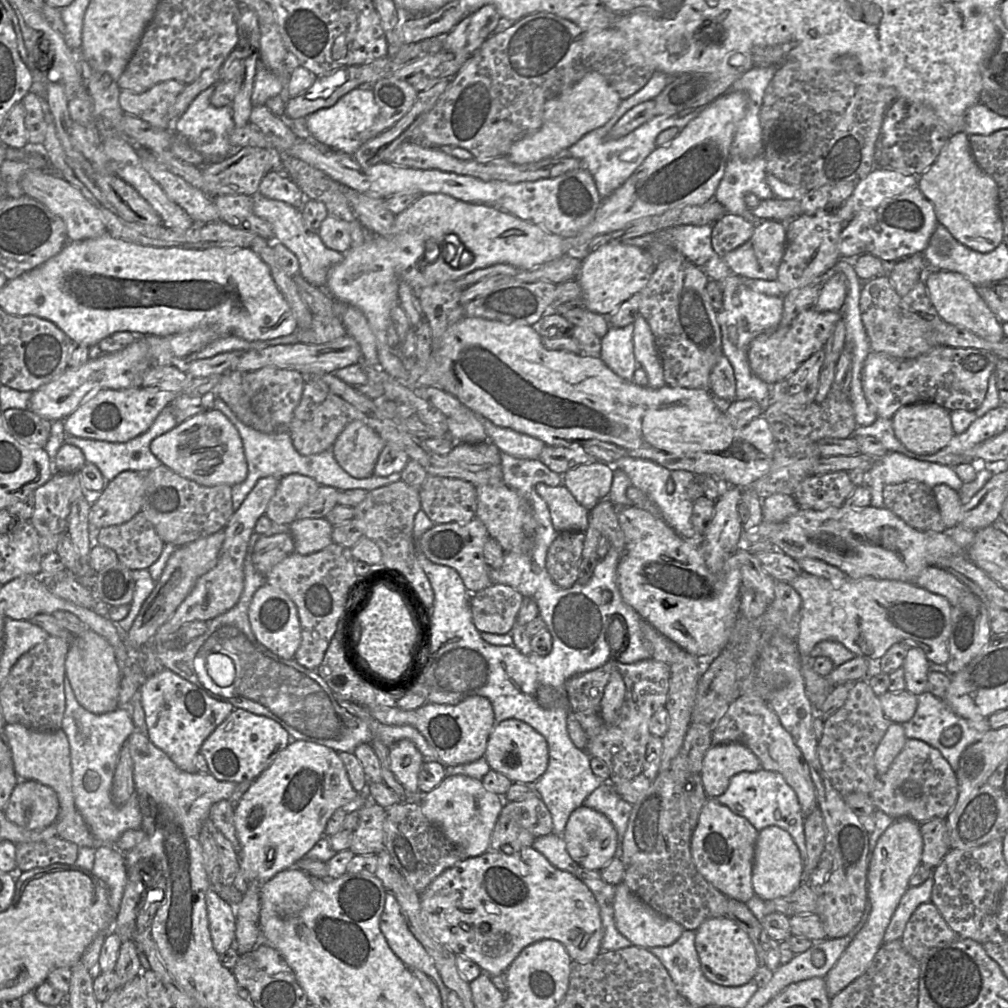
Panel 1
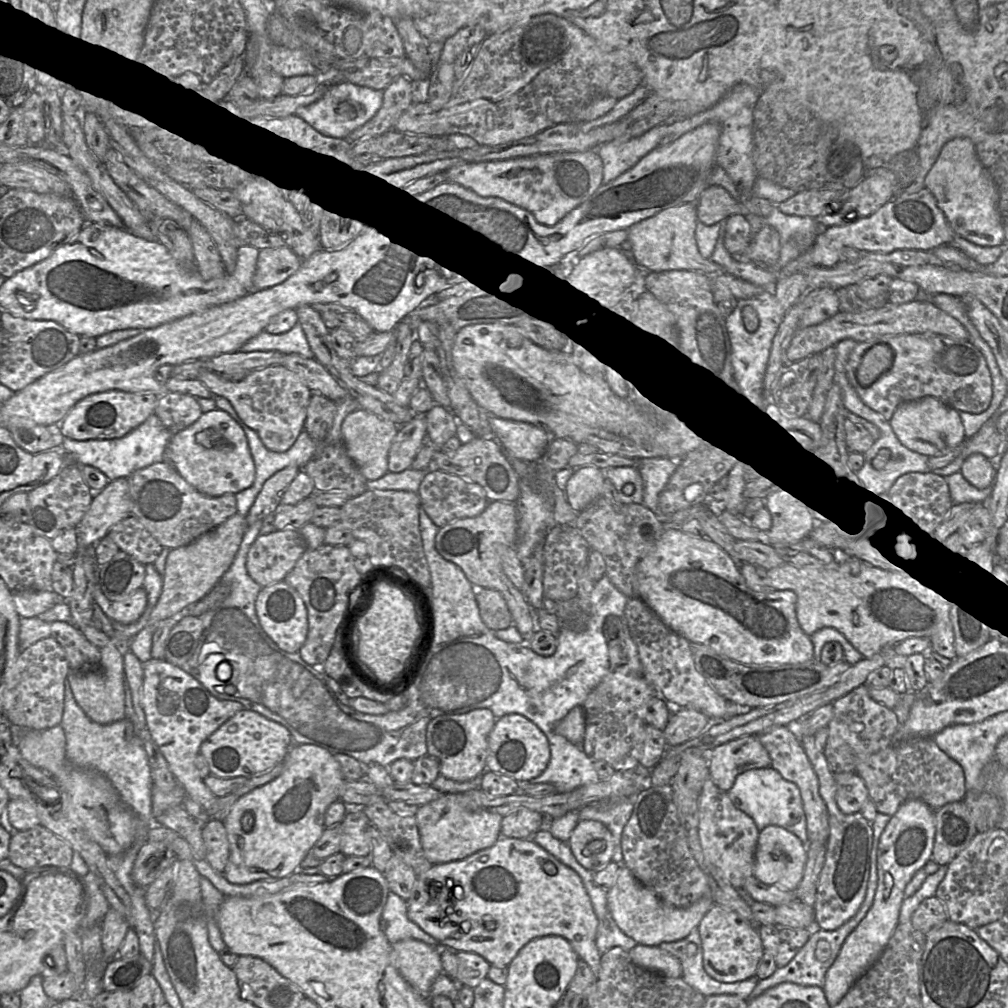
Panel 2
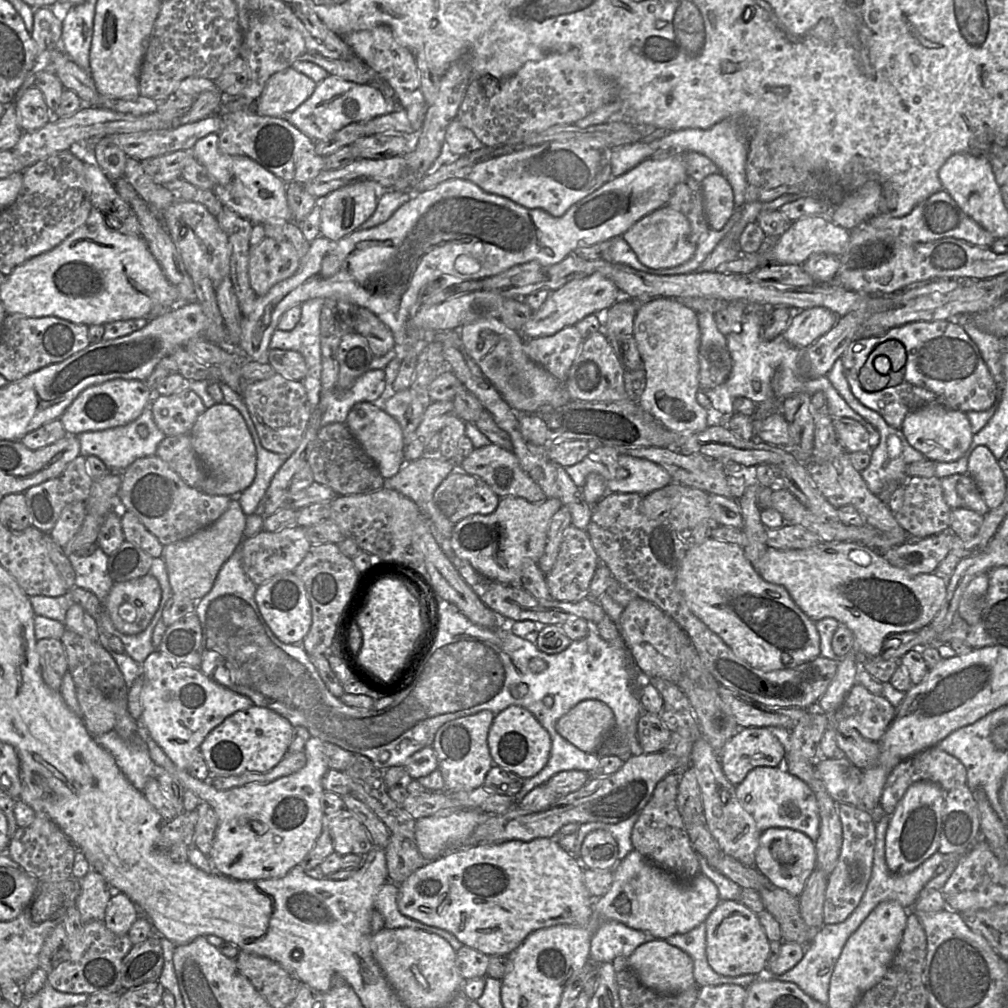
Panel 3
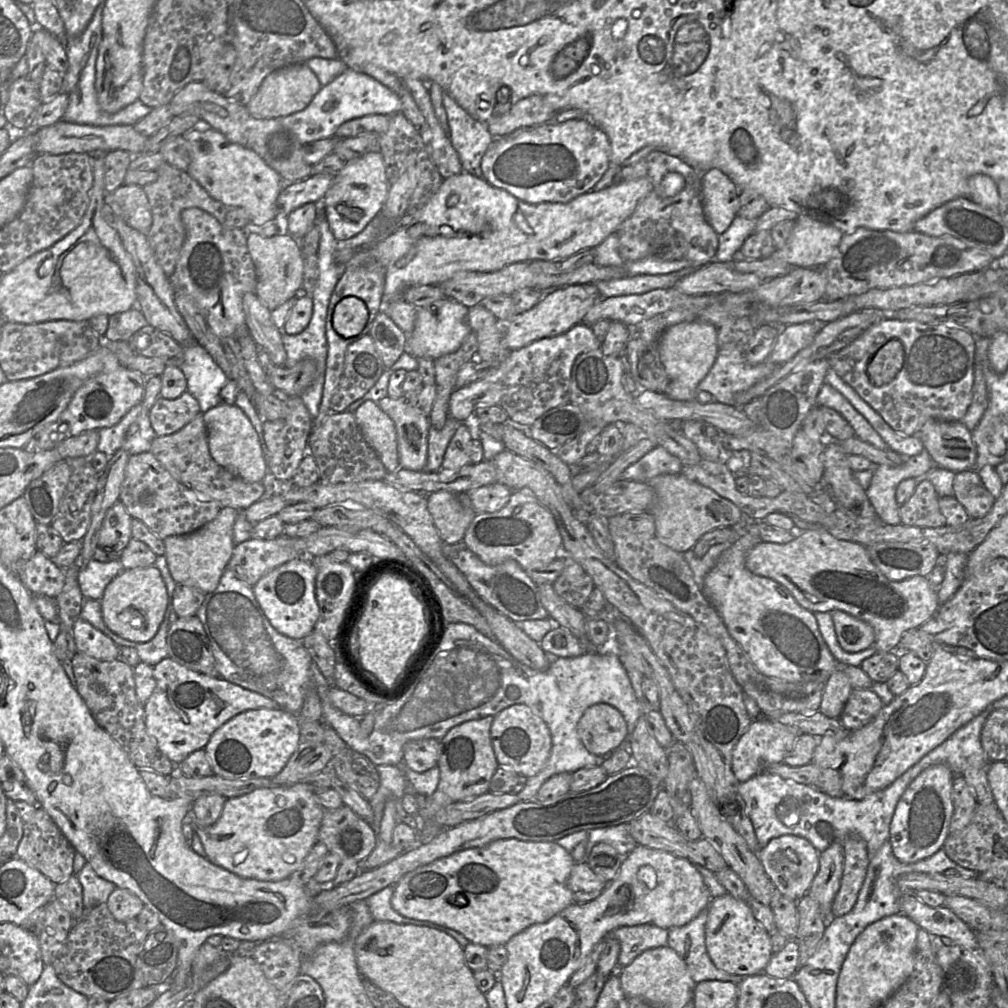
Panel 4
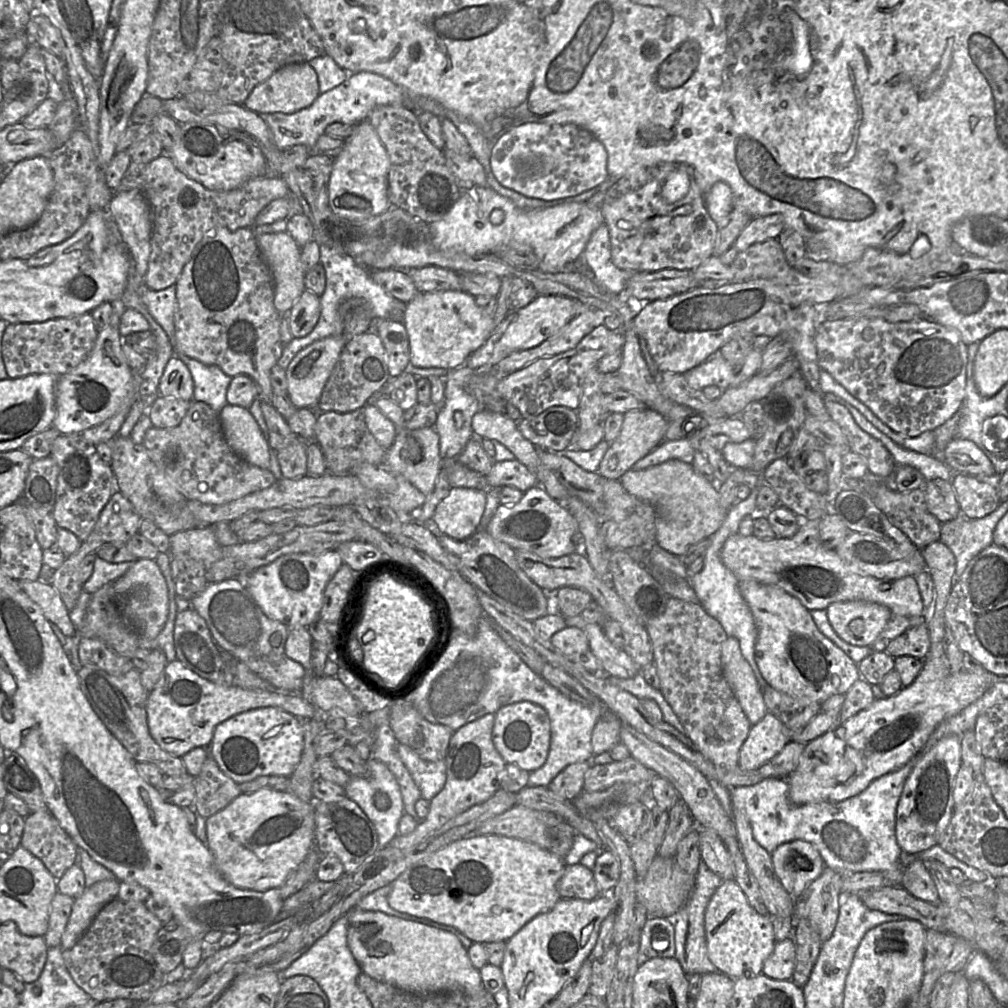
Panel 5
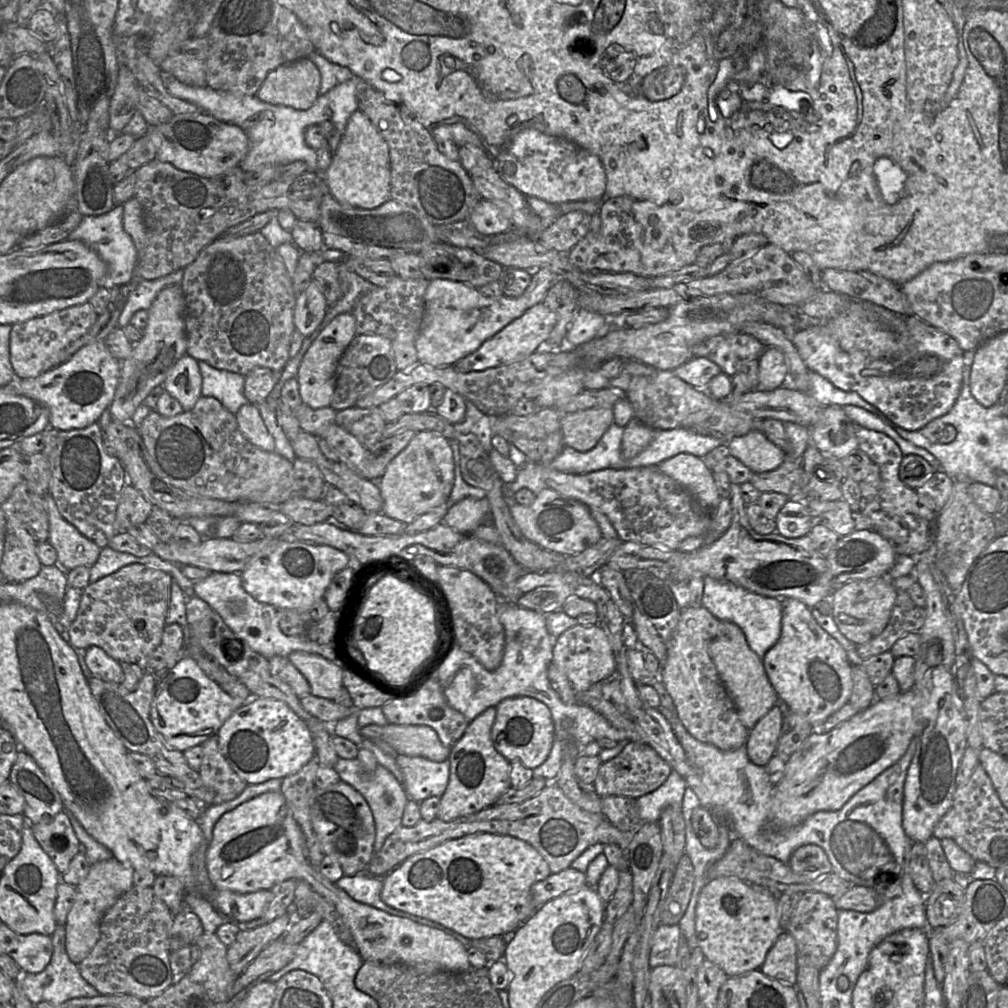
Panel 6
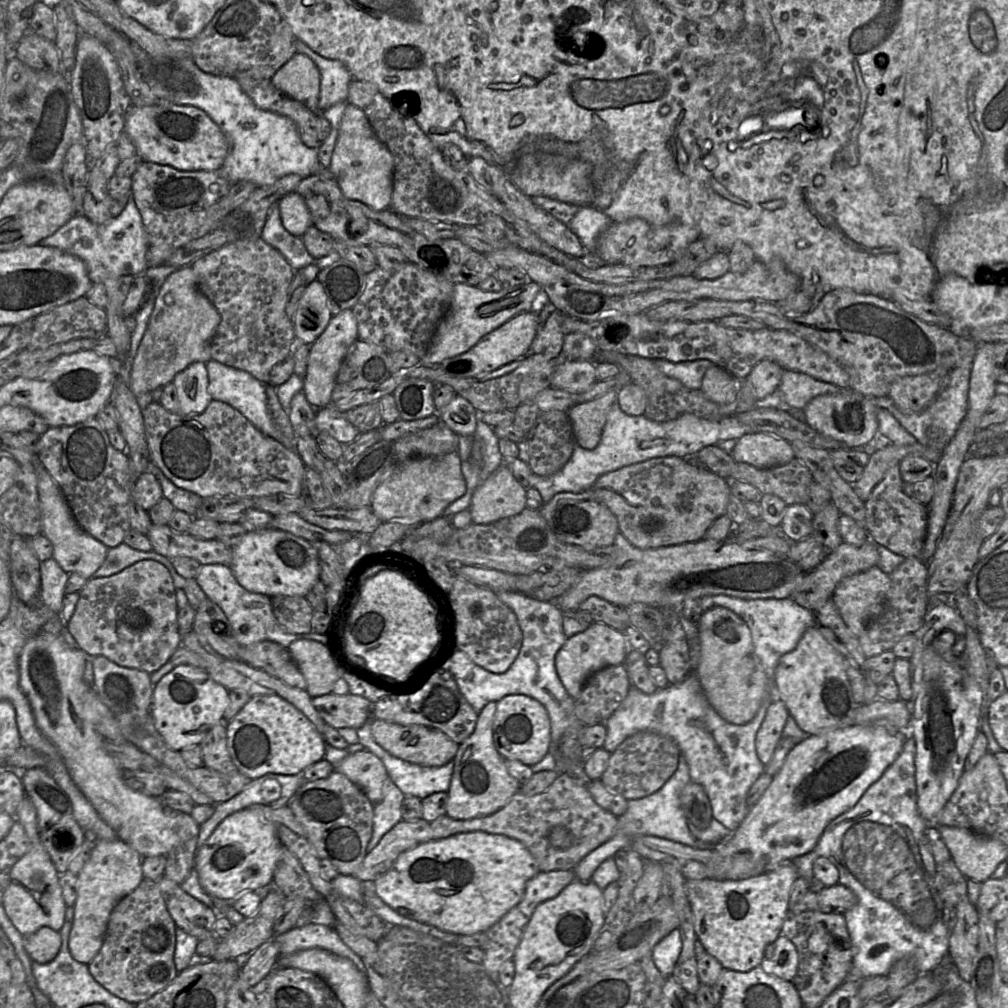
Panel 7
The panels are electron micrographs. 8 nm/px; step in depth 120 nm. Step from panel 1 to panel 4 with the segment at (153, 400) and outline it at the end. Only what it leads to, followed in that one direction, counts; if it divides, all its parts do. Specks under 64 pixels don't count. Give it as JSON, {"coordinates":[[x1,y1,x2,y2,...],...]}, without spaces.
{"coordinates":[[111,351,104,356,103,362,103,370,88,379,75,392,59,417,59,421,68,426,69,436,78,436,86,431,114,426,132,407,142,402,145,377,137,371,120,365]]}

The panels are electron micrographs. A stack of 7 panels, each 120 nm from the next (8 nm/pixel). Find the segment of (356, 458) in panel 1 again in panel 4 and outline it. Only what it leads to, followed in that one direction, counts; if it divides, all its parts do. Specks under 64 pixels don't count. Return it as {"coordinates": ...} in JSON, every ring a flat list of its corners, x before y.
{"coordinates":[[370,400,362,403,354,414,365,440,376,451,386,471,398,470,400,463,393,420]]}

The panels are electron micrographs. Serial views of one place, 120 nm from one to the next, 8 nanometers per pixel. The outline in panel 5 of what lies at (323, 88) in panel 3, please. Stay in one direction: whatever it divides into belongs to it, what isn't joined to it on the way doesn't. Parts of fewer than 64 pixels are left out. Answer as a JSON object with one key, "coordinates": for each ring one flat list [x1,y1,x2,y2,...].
{"coordinates":[[367,71,350,73,343,83,325,93,320,93,312,105,300,111,291,114,267,113,259,115,268,124,274,142,279,149,286,150,295,145,303,144,309,147,313,153,318,153,316,142,325,133,328,125,334,122,356,125,368,120,373,109,383,105,403,106,415,112,430,112,440,118,446,115,446,107,439,101,416,95,380,74]]}

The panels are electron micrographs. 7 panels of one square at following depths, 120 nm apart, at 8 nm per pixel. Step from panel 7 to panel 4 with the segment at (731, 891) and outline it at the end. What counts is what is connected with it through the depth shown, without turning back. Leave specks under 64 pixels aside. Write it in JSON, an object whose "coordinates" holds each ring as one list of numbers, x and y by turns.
{"coordinates":[[729,893,712,898,710,902,705,943,714,965,729,974,751,976,762,973,772,957,771,935,754,917,747,902]]}

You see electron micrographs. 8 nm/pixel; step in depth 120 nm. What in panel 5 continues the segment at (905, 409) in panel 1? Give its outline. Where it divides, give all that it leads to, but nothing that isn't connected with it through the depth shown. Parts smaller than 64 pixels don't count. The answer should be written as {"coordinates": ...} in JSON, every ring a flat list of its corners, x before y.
{"coordinates":[[954,437,942,454,944,463,954,473,972,476,990,476,996,473,989,458,970,440]]}

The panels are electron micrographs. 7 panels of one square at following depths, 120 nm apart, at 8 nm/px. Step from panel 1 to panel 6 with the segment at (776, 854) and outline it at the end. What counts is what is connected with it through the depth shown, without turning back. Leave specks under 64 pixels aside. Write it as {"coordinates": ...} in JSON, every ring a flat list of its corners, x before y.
{"coordinates":[[814,844,804,845,795,850,788,865,794,873,810,880,832,873,826,853]]}

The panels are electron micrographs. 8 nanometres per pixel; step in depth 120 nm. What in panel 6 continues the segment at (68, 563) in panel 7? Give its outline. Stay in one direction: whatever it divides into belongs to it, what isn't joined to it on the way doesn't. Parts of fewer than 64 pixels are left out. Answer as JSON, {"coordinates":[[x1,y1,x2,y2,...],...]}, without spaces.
{"coordinates":[[50,494,44,498,49,517,48,542,57,552,57,564,65,571,79,566,91,568,98,560,101,548,62,517]]}

